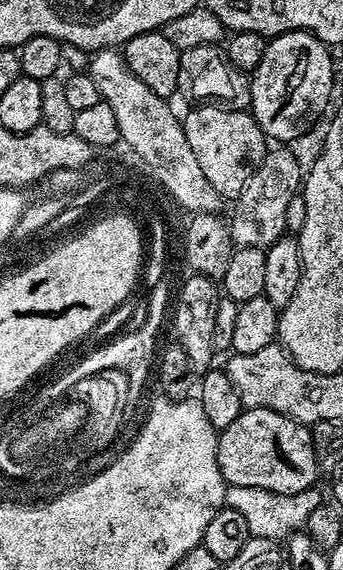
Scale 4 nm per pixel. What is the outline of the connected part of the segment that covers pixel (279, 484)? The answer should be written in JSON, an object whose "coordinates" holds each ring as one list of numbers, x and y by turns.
{"coordinates":[[244,408,239,417,218,434,219,445,215,454,224,481,228,486,267,488,273,492,301,492,312,488,316,484,315,476,319,477,321,472,314,455,311,432,308,426,300,425,277,411]]}

